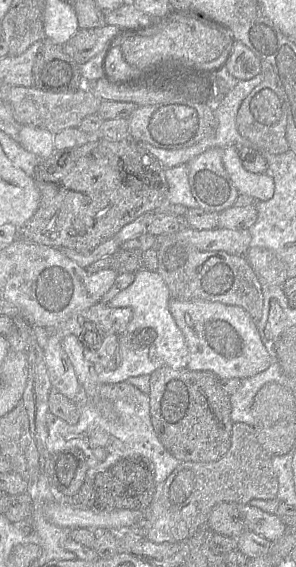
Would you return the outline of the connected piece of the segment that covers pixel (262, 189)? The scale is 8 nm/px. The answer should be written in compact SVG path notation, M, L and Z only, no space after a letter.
M236 146L221 149L223 165L239 194L252 196L256 201L267 201L273 197L274 179L269 173L255 174L246 170Z

